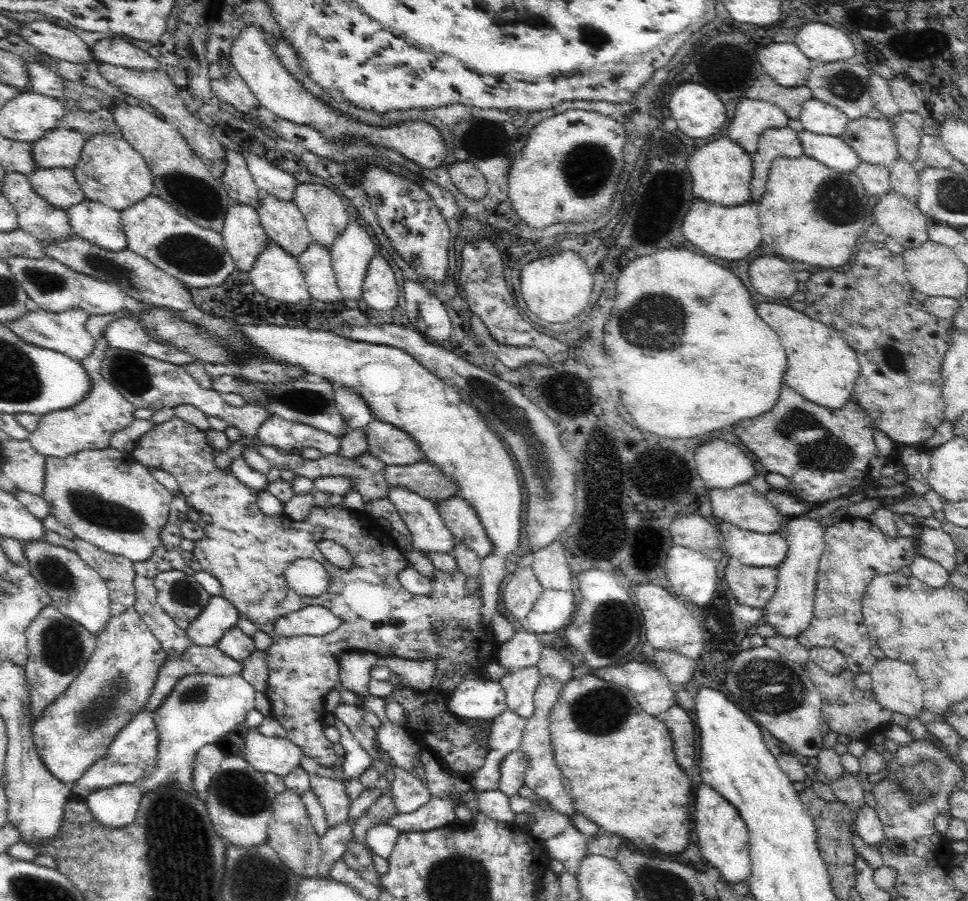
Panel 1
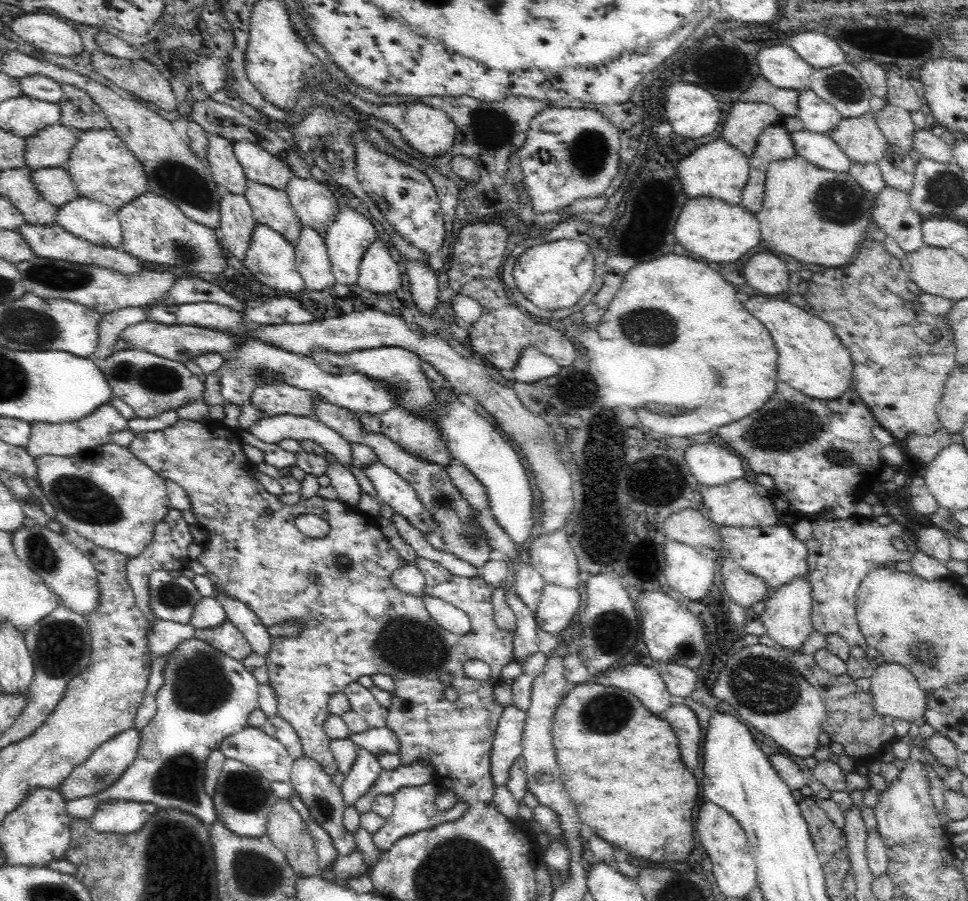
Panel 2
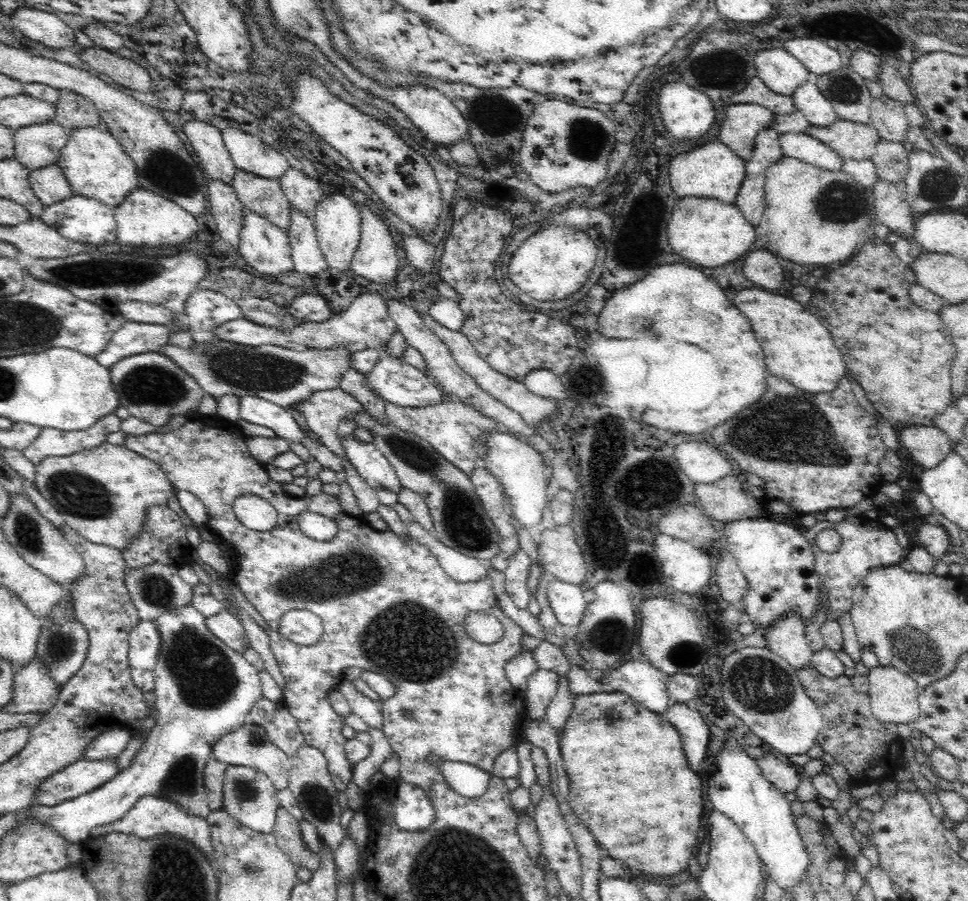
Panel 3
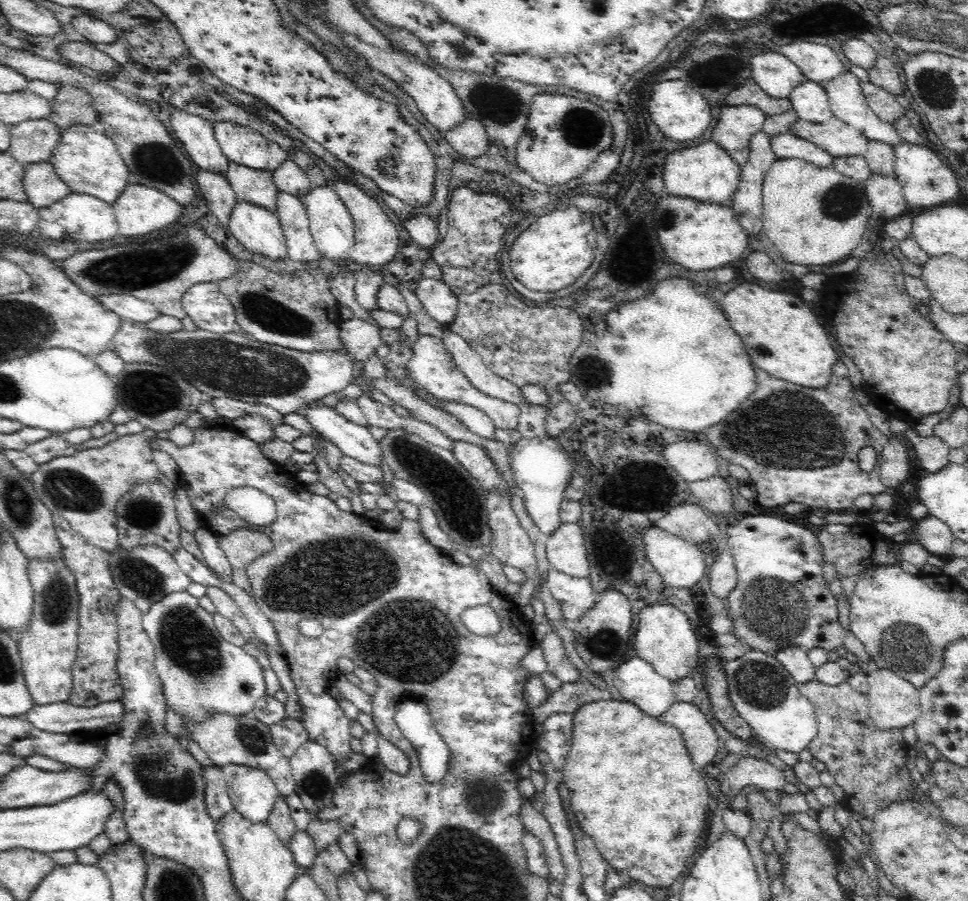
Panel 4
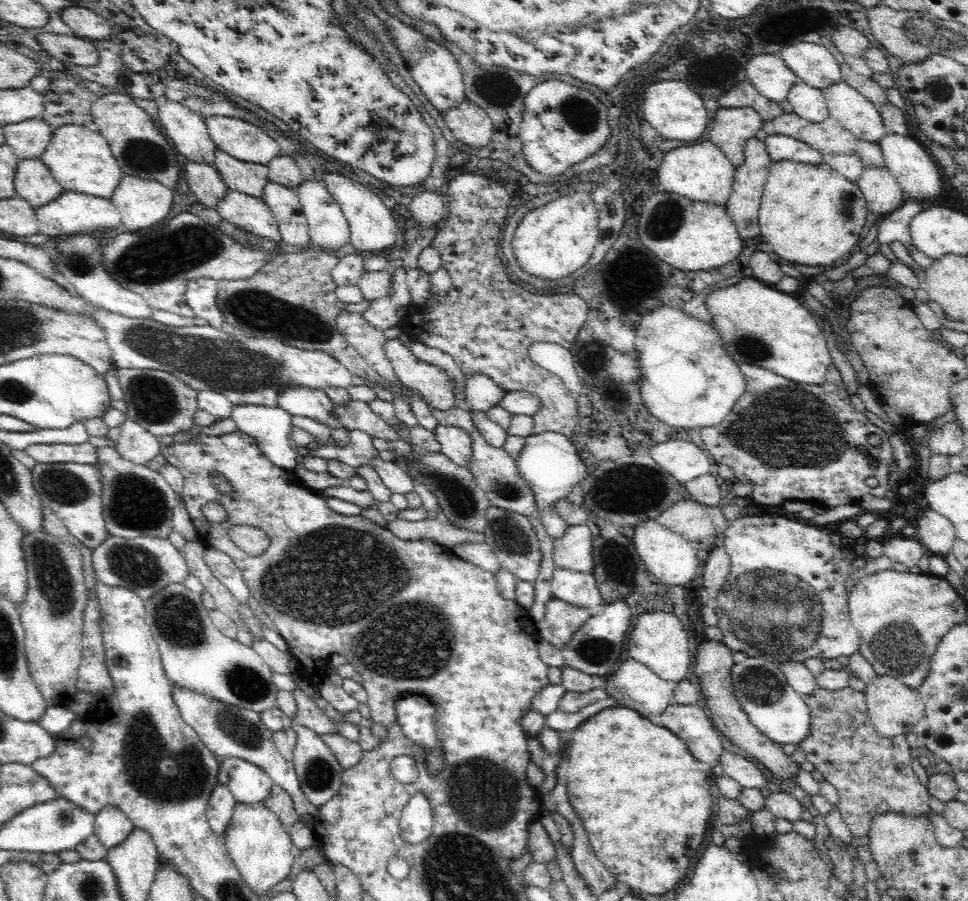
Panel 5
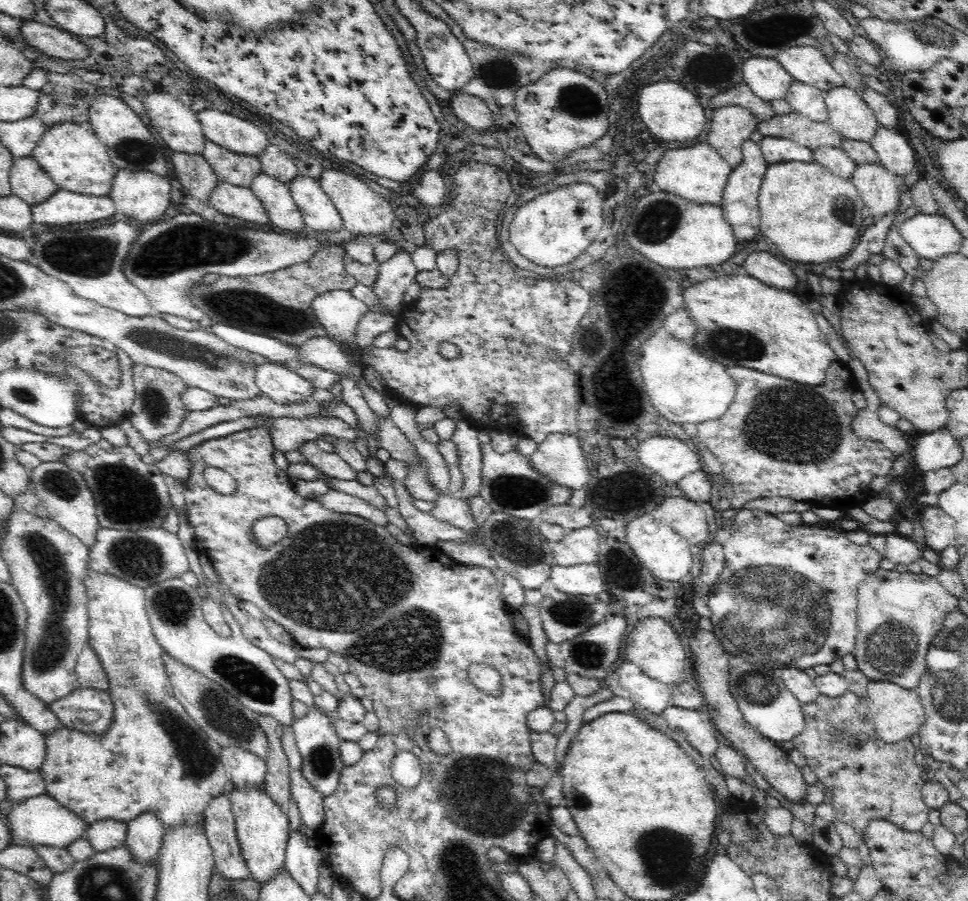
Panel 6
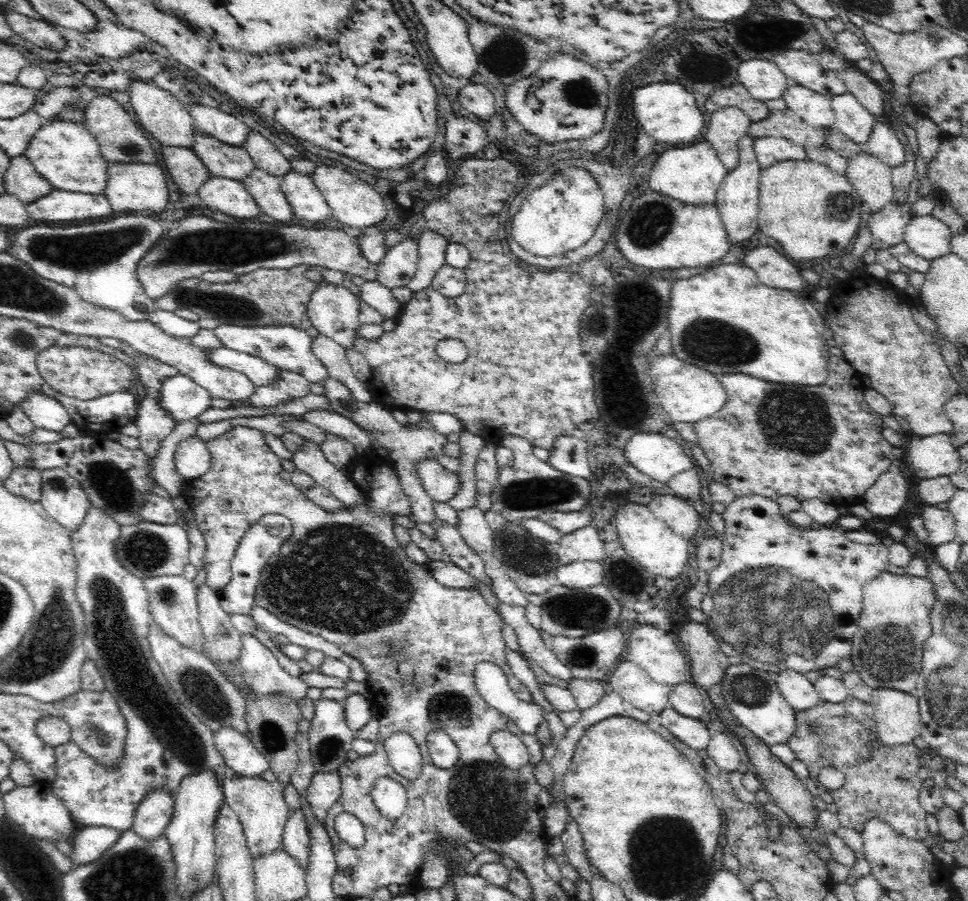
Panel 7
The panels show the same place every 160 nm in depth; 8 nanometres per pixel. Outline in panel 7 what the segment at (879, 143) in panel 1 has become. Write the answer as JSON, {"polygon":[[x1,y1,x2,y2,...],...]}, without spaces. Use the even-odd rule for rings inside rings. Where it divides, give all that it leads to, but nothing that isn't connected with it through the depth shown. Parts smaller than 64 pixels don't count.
{"polygon":[[793,110,771,111,761,121,753,122,747,135,752,138,784,137,806,148,819,147,825,144,826,129,810,126]]}

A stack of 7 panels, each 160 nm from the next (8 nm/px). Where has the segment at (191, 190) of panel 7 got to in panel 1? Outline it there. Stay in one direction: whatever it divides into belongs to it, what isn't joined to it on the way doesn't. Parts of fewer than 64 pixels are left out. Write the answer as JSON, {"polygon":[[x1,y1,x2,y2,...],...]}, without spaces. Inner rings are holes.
{"polygon":[[244,204,228,208,221,236,236,269,248,273,269,240,258,211]]}

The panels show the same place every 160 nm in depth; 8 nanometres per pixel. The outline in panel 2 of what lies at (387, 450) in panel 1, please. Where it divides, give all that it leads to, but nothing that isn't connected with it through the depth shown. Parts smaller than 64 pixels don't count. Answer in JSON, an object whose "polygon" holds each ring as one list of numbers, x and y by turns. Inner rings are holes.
{"polygon":[[400,407,383,412,379,419,382,437,394,442,406,453,441,467,452,461,432,421,424,421]]}

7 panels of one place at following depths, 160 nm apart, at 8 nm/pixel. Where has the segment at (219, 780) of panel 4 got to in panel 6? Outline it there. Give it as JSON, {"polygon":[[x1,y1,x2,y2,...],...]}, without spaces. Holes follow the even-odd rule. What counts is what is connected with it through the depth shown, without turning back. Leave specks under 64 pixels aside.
{"polygon":[[229,791,216,795,208,804,203,824,218,874,232,880,250,877,244,857,240,855]]}

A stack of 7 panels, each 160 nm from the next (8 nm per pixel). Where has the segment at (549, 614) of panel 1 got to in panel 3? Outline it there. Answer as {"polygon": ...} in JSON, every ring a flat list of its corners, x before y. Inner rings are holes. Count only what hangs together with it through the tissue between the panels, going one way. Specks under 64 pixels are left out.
{"polygon":[[556,578,548,580,546,600,556,620,564,626,578,625,587,606,580,585,566,584]]}

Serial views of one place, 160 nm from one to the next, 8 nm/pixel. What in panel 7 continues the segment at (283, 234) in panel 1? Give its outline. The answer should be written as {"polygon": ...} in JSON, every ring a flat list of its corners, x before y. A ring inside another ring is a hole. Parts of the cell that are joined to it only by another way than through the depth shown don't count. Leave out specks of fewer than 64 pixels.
{"polygon":[[195,127,195,139,193,151,206,165,212,177,243,182,256,168,255,162,244,147,224,144,198,127]]}

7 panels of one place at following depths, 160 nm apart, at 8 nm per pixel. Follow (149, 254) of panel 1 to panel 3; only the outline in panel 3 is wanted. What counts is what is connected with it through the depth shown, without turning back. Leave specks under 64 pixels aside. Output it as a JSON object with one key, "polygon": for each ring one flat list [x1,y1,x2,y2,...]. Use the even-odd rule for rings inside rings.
{"polygon":[[144,188,132,191,125,202,114,208,117,223,118,244,132,244,132,246,148,246,148,248,168,248,168,246,183,245,192,240,198,230,198,222,192,214,180,208,178,204,148,192]]}

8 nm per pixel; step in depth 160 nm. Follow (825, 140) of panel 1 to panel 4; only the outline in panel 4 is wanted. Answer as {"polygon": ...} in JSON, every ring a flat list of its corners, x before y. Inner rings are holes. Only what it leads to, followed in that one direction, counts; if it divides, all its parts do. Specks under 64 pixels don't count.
{"polygon":[[788,132,771,136,771,145,777,159,797,158,820,168,833,166,833,156,827,150,799,135]]}

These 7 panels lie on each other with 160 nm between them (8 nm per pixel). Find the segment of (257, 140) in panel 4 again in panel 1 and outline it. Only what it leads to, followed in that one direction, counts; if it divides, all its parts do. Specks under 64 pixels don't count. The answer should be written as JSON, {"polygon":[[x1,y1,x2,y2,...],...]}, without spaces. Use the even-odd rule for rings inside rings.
{"polygon":[[255,153,242,155,246,159,252,178,261,193,270,194,283,202,295,202,296,188,299,182,292,175]]}

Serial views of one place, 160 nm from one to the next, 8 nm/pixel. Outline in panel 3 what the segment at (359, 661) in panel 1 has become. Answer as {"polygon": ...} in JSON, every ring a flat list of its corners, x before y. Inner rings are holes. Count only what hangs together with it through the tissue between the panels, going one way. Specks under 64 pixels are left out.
{"polygon":[[344,679,339,686,339,690,346,698,351,713,358,716,369,728,374,728,375,730,383,729,382,712,370,698,367,698,360,690,356,689,352,682]]}

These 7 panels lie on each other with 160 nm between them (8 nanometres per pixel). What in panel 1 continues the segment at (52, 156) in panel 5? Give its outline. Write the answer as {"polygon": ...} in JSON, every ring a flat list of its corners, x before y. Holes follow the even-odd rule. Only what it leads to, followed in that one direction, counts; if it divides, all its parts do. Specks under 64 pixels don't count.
{"polygon":[[108,133,92,135,83,146,79,163,72,168,87,200,124,211,152,195,151,170,142,155,121,135]]}

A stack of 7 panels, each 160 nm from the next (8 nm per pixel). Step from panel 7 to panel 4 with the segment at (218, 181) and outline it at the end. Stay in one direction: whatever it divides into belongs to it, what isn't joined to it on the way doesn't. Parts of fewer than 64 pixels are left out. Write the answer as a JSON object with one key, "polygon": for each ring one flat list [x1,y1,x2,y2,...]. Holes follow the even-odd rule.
{"polygon":[[238,200,229,230,246,251,280,262,289,256,279,218,260,206]]}

